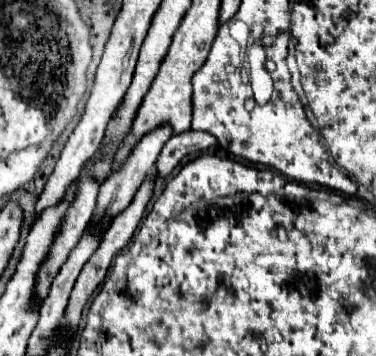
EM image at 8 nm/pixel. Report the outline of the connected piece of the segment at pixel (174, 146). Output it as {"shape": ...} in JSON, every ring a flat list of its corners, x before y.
{"shape":[[188,130,188,132,180,132,180,134,174,134,162,148,160,156,158,156,158,162,156,162,156,172,158,172,158,180,168,176,184,156,188,154,194,154,194,152,202,152,210,146,216,146,218,140,212,136,212,134,206,134,206,132,194,132,194,130]]}

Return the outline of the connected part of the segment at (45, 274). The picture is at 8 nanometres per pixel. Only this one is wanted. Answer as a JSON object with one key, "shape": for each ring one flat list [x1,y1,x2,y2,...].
{"shape":[[82,172,78,180,76,200,72,208,68,210,68,214,64,216,62,228,52,244,52,250,40,268,40,274,38,274,38,296,40,298,48,294,48,288,54,276,58,274,60,266,64,264,64,258,68,258,68,252,72,252,72,248,76,246,76,240,80,240,84,228,88,226,94,214,94,208,96,208,96,192,98,192,96,180,92,180,86,172]]}

